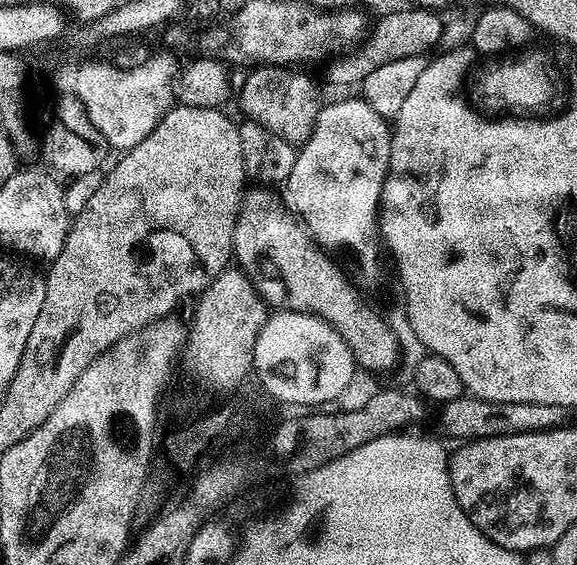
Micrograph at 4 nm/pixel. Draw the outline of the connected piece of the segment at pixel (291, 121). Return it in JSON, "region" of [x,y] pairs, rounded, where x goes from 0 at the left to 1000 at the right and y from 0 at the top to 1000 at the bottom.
{"region":[[[440,119],[430,127],[432,133],[418,147],[418,189],[430,209],[440,211],[445,223],[468,239],[482,239],[490,250],[510,257],[530,253],[546,228],[549,204],[556,198],[560,173],[556,161],[527,133],[527,124],[508,119]]]}

